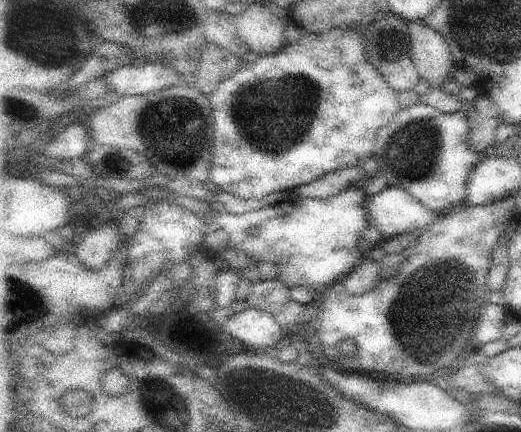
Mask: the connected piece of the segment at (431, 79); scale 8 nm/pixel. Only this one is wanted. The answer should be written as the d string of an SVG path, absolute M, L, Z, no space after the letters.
M424 21L407 22L411 39L411 54L419 76L432 89L442 88L455 75L453 55L446 40Z

